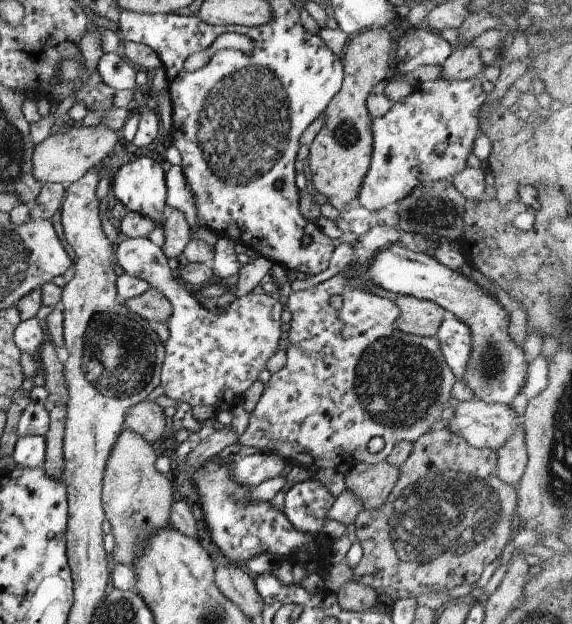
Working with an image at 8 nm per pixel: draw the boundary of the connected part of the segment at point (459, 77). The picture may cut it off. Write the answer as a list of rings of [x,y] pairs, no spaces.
[[[466,46],[454,48],[442,64],[442,78],[447,81],[465,81],[481,76],[486,67],[480,59],[481,48]]]

